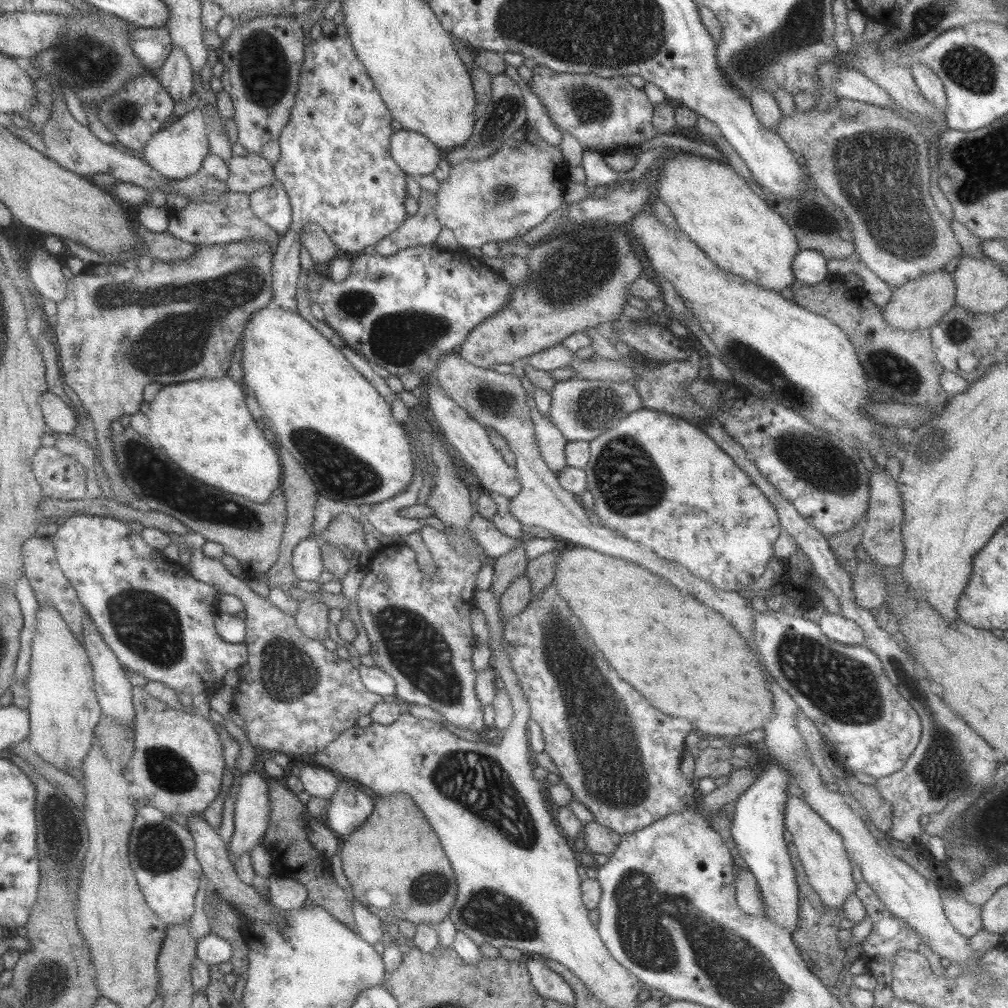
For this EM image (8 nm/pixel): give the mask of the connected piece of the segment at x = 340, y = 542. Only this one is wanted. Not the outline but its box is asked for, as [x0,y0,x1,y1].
[311,513,367,555]

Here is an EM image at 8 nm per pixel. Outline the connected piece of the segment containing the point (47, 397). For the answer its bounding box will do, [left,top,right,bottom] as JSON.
[38,391,77,434]

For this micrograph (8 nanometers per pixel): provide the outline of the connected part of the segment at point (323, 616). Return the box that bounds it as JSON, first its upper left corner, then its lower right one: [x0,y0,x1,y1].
[293,593,328,644]

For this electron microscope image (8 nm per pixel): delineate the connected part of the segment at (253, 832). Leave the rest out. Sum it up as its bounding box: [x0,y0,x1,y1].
[226,763,270,869]

